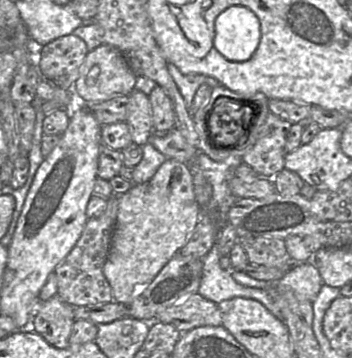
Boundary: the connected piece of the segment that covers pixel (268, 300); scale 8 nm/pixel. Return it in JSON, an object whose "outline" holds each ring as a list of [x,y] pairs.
{"outline":[[[216,241],[211,250],[202,258],[203,273],[197,293],[216,304],[236,297],[254,299],[283,322],[281,310],[270,293],[267,290],[237,283],[228,271],[220,267],[221,257]]]}

